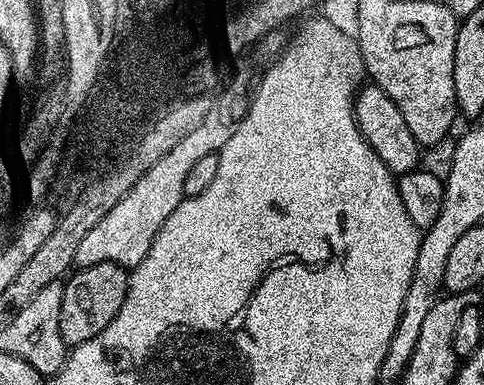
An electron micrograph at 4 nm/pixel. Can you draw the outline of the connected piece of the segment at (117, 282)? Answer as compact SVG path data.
M107 262L77 269L64 282L62 316L58 316L58 328L62 328L62 340L65 344L74 347L98 336L102 328L106 328L106 324L110 324L114 316L118 316L122 300L126 300L128 276L129 271L125 267Z

